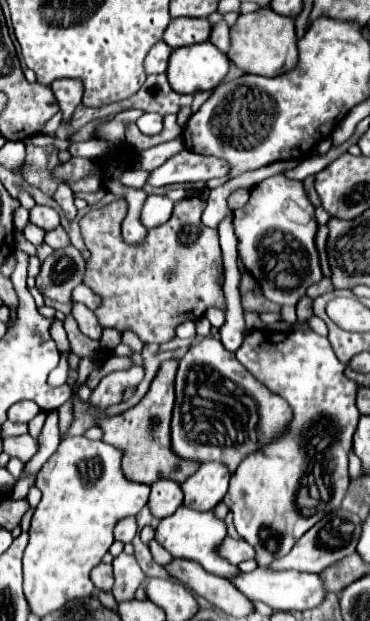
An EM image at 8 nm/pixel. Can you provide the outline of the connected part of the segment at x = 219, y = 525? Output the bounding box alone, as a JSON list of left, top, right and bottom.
[155,507,241,579]

